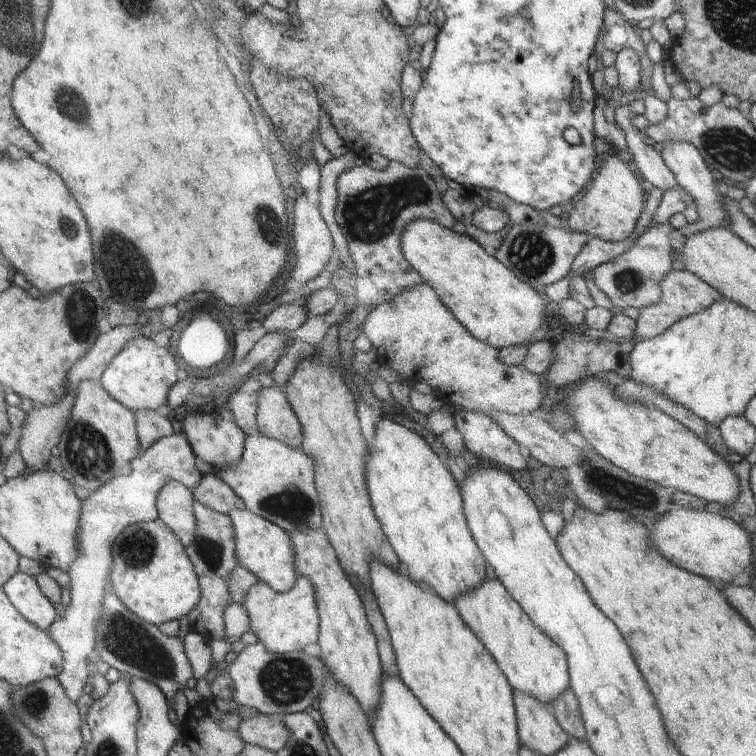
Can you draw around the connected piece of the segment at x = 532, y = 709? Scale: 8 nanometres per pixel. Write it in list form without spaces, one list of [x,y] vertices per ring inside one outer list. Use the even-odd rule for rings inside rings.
[[[514,689],[518,707],[518,728],[523,745],[543,755],[557,753],[571,737],[559,724],[548,704]]]

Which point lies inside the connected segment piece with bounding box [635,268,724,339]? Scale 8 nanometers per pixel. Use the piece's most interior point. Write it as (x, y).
(684, 293)

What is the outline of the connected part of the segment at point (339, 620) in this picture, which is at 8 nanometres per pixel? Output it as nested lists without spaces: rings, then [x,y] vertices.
[[[322,527],[289,532],[289,543],[293,546],[297,576],[308,577],[316,593],[317,609],[320,613],[320,638],[317,644],[321,648],[323,663],[330,673],[358,697],[371,721],[373,708],[379,699],[383,666],[377,649],[376,635],[364,610],[362,599],[343,571],[335,548]]]

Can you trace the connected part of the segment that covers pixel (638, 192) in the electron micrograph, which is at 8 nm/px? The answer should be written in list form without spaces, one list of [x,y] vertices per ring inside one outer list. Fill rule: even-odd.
[[[620,154],[614,157],[606,156],[604,166],[594,176],[590,188],[575,201],[575,206],[568,216],[569,229],[601,238],[606,242],[626,240],[642,214],[642,198],[642,188],[632,170],[622,162]]]

